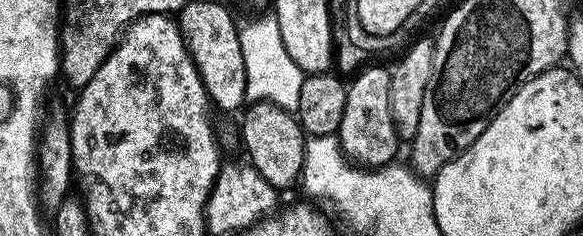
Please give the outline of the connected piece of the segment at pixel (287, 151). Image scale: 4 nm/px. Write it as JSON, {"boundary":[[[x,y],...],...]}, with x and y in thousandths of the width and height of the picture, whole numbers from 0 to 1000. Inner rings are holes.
{"boundary":[[[461,428],[432,432],[419,479],[420,500],[413,513],[413,597],[427,644],[425,678],[434,712],[441,716],[444,742],[451,742],[451,758],[458,758],[458,775],[465,775],[472,805],[487,809],[501,784],[508,788],[516,763],[516,729],[523,703],[527,593],[515,513],[494,458]]]}

